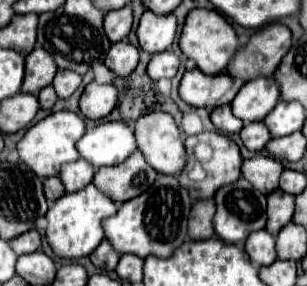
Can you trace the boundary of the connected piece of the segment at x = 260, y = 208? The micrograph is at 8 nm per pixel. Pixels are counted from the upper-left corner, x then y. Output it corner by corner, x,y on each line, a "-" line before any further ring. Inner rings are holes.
243,177
231,185
221,187
219,193
215,195
215,205
217,205
217,213
213,217
213,229
217,237
223,239
225,243
241,245
253,231
265,229
267,197
261,191
257,191
253,185
249,185
249,181
245,181

